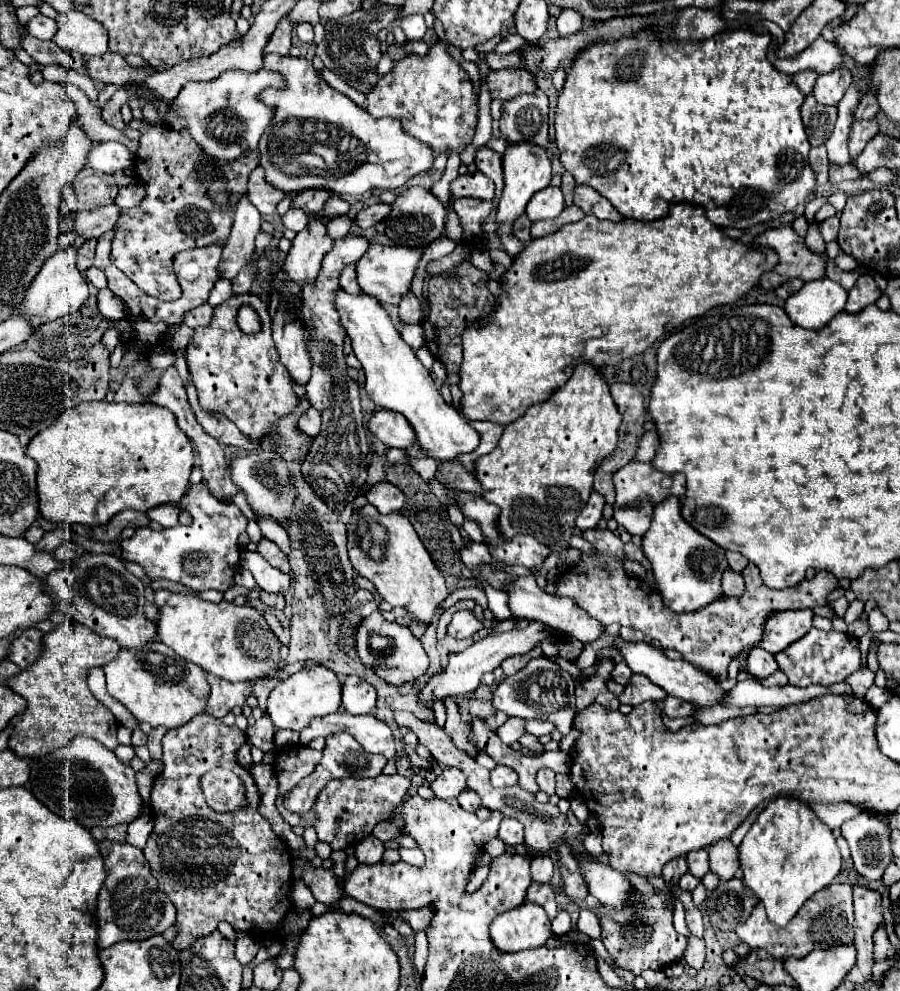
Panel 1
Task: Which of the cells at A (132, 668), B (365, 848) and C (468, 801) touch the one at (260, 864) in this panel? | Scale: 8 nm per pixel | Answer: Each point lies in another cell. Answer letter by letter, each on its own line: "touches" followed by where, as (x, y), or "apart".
A: touches (204, 707)
B: apart
C: apart

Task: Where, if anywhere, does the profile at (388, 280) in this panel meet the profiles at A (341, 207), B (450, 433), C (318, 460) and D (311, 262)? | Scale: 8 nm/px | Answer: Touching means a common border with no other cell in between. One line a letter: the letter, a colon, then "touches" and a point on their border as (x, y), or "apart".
A: apart
B: touches (372, 298)
C: touches (364, 253)
D: apart

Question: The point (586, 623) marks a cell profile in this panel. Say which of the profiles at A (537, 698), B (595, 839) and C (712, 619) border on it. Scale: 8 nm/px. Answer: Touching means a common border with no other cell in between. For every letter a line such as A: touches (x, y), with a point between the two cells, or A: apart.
A: apart
B: apart
C: touches (581, 609)

